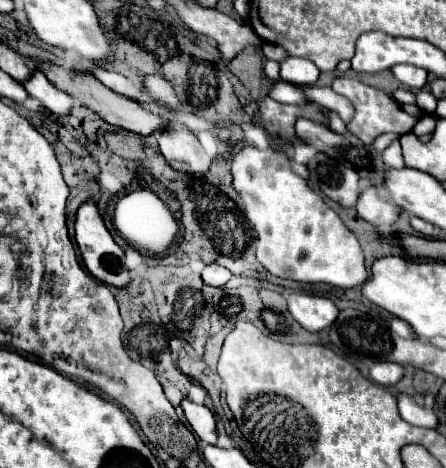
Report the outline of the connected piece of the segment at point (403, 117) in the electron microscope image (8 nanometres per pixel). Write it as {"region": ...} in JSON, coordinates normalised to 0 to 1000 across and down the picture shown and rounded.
{"region":[[[751,165],[742,186],[747,186],[756,199],[774,203],[774,207],[796,224],[796,250],[791,250],[791,259],[778,267],[778,276],[783,276],[787,284],[796,284],[814,306],[836,306],[836,301],[841,301],[841,293],[845,293],[845,254],[850,254],[850,271],[859,271],[854,284],[895,284],[895,288],[922,284],[926,271],[930,271],[930,263],[939,259],[939,250],[899,237],[899,233],[877,216],[872,203],[854,203],[850,190],[827,186],[827,182],[814,182],[814,177],[800,173],[800,169]]]}

